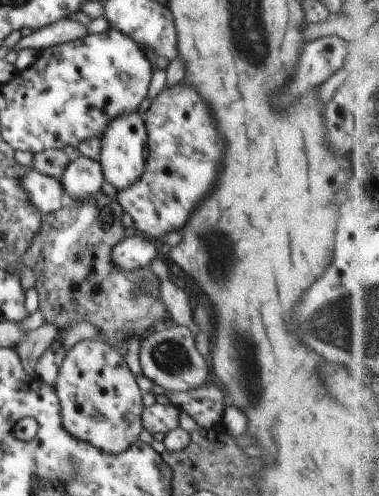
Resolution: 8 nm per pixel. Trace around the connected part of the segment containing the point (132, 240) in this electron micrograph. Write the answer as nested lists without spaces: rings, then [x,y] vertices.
[[[127,232],[111,251],[111,260],[116,268],[131,272],[138,268],[148,269],[151,261],[157,257],[154,240],[140,233]]]

